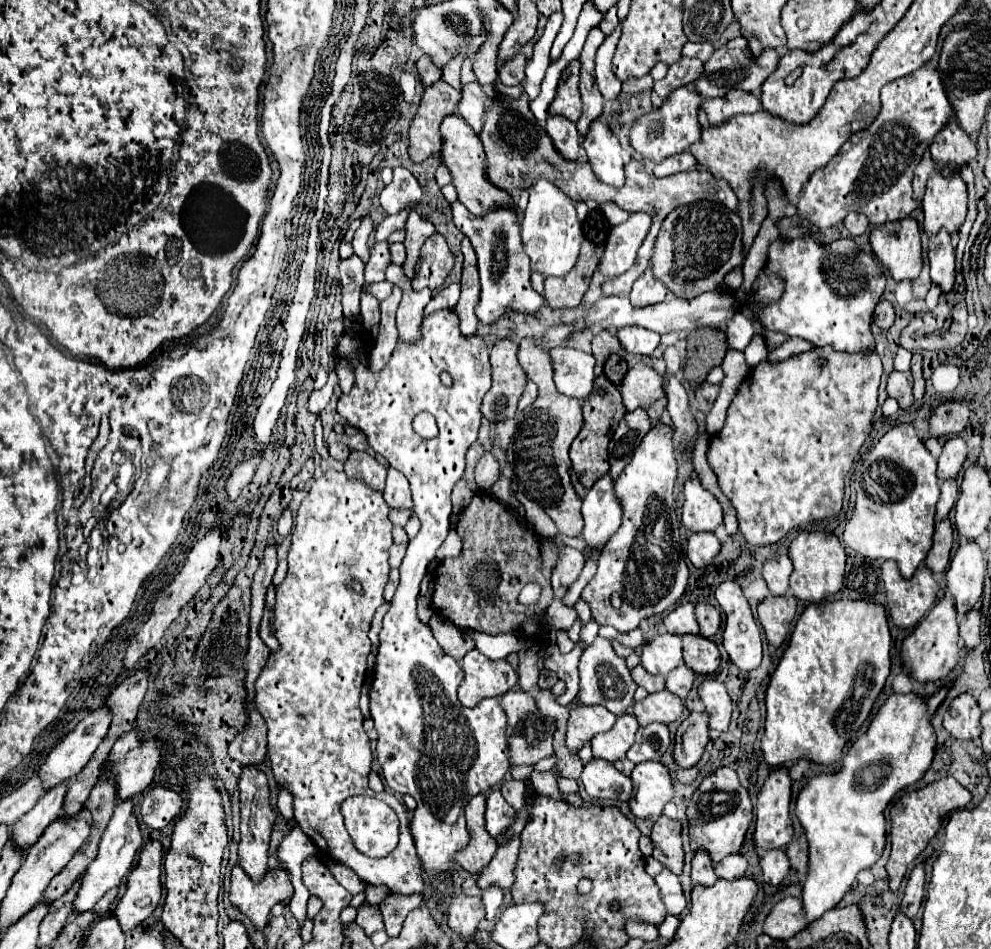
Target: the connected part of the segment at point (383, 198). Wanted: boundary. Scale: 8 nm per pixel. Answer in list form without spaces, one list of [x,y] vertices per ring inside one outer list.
[[[395,167],[393,181],[379,193],[379,203],[389,215],[409,209],[409,203],[419,199],[421,199],[421,187],[413,177],[413,173],[407,171],[405,167]]]

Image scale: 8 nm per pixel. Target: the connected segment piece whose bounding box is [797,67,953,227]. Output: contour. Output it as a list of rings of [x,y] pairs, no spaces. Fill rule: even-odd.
[[[921,67],[911,75],[887,83],[881,89],[881,111],[877,119],[873,119],[871,127],[851,135],[847,143],[837,151],[837,155],[833,155],[833,159],[825,167],[817,169],[811,175],[809,183],[803,187],[803,195],[799,197],[797,203],[799,215],[817,227],[833,227],[839,221],[843,221],[849,211],[867,213],[873,225],[907,217],[913,209],[919,207],[919,201],[913,199],[913,189],[911,189],[913,171],[921,161],[925,149],[929,149],[931,139],[947,125],[951,115],[953,115],[953,107],[945,95],[941,77],[935,69]]]

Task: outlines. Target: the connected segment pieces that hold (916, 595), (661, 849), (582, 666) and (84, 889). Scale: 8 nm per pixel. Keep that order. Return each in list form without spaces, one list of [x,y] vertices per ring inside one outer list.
[[[885,561],[881,565],[881,579],[887,591],[891,621],[901,629],[913,629],[937,599],[939,585],[925,565],[919,565],[911,579],[903,579],[897,563]]]
[[[661,815],[651,829],[651,839],[653,839],[653,857],[675,875],[681,875],[683,869],[681,823]]]
[[[597,637],[579,659],[579,701],[583,705],[603,705],[613,715],[623,715],[633,705],[633,693],[637,685],[625,665],[625,659],[617,657],[611,641]]]
[[[125,801],[121,805],[115,807],[113,811],[113,817],[101,837],[101,843],[99,843],[99,851],[97,851],[97,857],[95,861],[87,867],[85,875],[81,877],[81,885],[79,885],[79,891],[77,891],[77,897],[73,901],[73,911],[81,913],[81,911],[89,911],[95,907],[95,903],[113,887],[117,887],[121,883],[121,879],[131,871],[133,867],[133,859],[135,855],[139,853],[143,845],[143,839],[141,839],[141,831],[139,831],[139,825],[137,825],[137,817],[133,813],[133,801]]]

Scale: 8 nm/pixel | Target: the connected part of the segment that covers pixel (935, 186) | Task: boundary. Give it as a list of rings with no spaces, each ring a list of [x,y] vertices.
[[[939,171],[933,173],[927,181],[927,191],[921,205],[925,211],[923,227],[927,233],[935,235],[941,227],[949,233],[957,231],[967,215],[967,187],[961,175],[957,171],[949,177]]]

